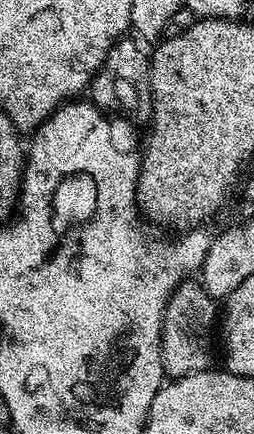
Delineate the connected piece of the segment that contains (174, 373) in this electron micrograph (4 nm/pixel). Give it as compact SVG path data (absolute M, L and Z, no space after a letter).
M187 279L165 305L161 328L161 350L166 374L170 378L186 377L210 368L213 357L213 324L219 321L218 302L196 280Z

